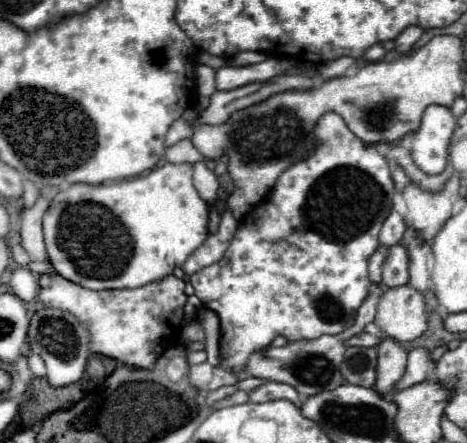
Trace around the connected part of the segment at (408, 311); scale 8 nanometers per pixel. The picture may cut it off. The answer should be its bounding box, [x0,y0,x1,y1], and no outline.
[374,284,428,344]

